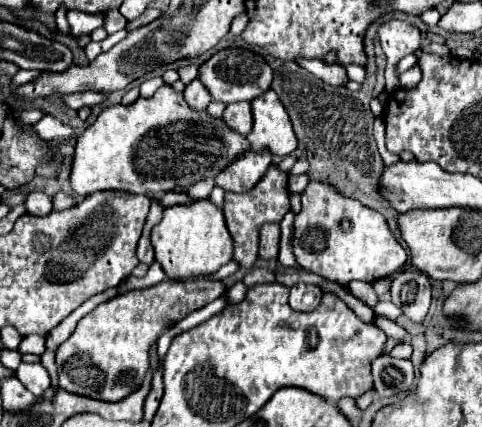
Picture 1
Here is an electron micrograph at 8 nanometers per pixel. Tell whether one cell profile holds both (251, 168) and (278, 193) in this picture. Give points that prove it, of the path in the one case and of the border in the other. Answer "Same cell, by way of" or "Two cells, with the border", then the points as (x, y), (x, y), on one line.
Two cells, with the border (225, 191), (242, 193), (253, 188), (262, 179), (268, 166), (275, 161)

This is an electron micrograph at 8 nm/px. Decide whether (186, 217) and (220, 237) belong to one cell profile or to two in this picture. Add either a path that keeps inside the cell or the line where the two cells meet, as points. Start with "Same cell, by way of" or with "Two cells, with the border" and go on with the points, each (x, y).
Same cell, by way of (197, 240)

